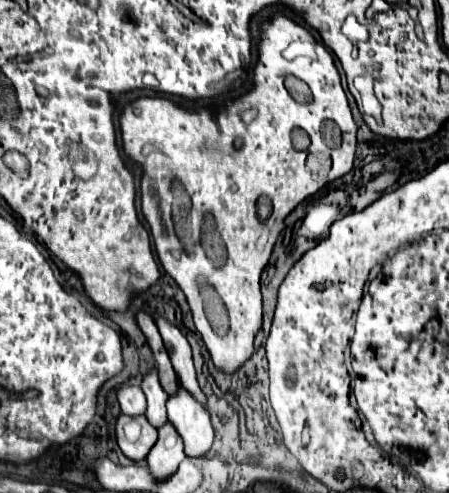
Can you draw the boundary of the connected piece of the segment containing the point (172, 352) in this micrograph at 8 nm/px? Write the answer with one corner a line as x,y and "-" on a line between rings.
155,315
155,323
159,327
159,333
163,337
165,349
173,361
175,373
181,381
181,385
191,391
191,395
197,395
197,399
201,399
201,403
205,405
205,395
199,389
199,383
195,379
195,369
193,369
193,359
191,359
191,347
187,343
187,339
183,337
183,333
163,315

